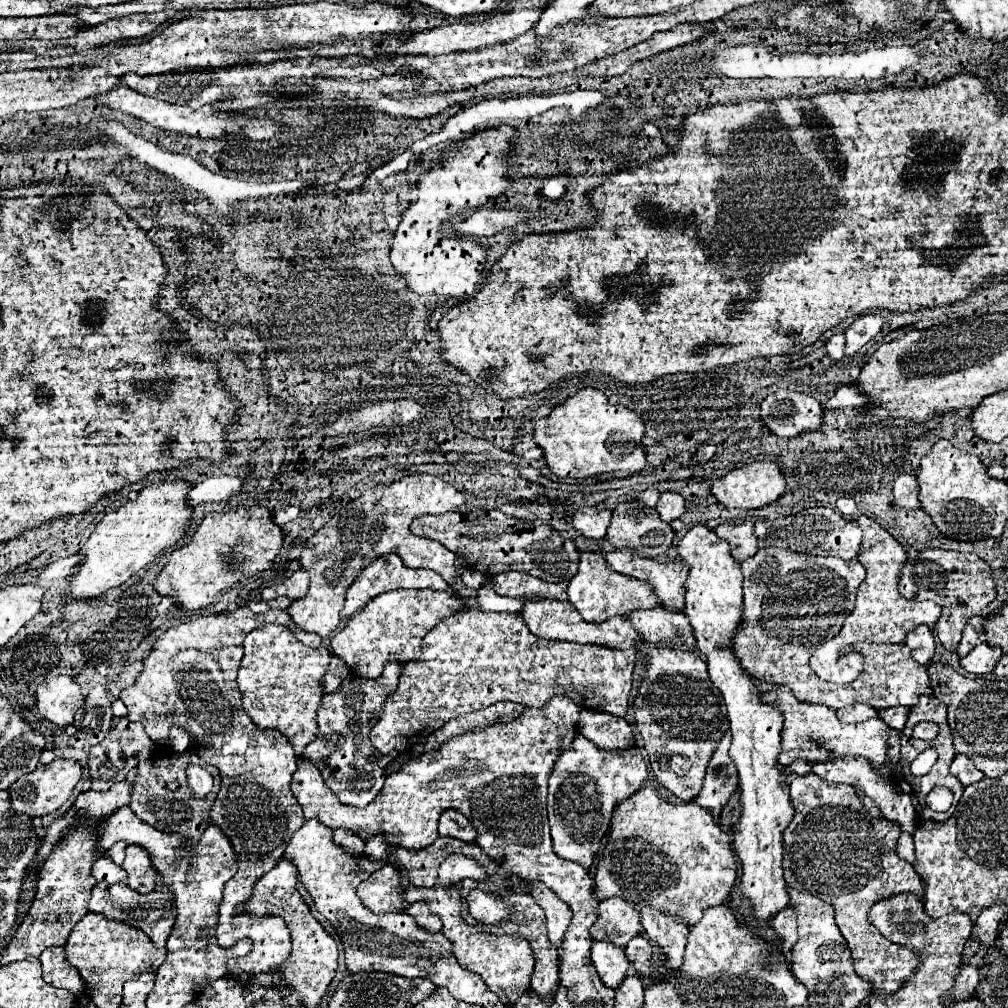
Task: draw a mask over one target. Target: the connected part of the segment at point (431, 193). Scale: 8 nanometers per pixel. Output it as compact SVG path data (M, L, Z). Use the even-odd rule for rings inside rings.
M509 125L477 133L475 137L447 149L443 163L419 179L417 201L403 213L391 245L393 269L407 281L407 289L417 295L463 299L481 283L485 249L479 243L445 233L441 225L453 219L453 215L477 209L509 189L505 165L511 153L509 139L513 133L515 131Z

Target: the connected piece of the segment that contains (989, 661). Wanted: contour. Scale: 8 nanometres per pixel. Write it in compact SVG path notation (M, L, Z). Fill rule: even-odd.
M979 643L967 657L961 659L961 667L967 673L977 673L977 675L985 675L991 673L1001 657L1001 649L999 647L991 647L989 643Z

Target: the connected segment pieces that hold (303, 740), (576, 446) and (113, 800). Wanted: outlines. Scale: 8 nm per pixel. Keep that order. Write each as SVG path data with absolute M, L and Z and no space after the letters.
M263 625L245 637L245 655L239 667L239 691L243 695L243 709L261 729L277 729L283 733L299 757L303 747L315 741L317 735L317 707L323 697L323 675L331 653L325 647L311 649L297 641L297 637L281 625Z
M581 389L569 397L563 405L555 407L549 417L535 423L535 441L545 451L549 469L557 477L597 477L613 471L641 471L645 461L645 447L641 443L645 435L643 419L621 405L611 405L599 389Z
M115 783L109 791L99 793L99 791L85 791L81 793L73 807L77 807L87 819L93 819L97 823L99 819L109 817L115 809L121 805L129 805L131 801L131 783Z

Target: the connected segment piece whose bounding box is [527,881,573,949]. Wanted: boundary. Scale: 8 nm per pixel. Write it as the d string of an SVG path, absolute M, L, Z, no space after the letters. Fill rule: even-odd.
M541 881L527 883L527 893L533 895L537 905L545 911L547 917L547 937L551 939L551 945L561 949L563 935L573 919L573 913L567 903L563 903L549 887L545 887Z

